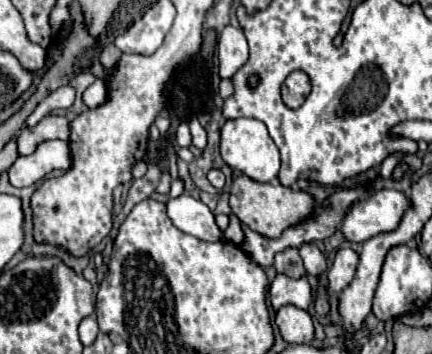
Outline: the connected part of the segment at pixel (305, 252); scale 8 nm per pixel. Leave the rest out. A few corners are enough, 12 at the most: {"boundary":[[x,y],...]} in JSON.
{"boundary":[[303,243],[299,255],[309,275],[321,275],[327,259],[313,243]]}

